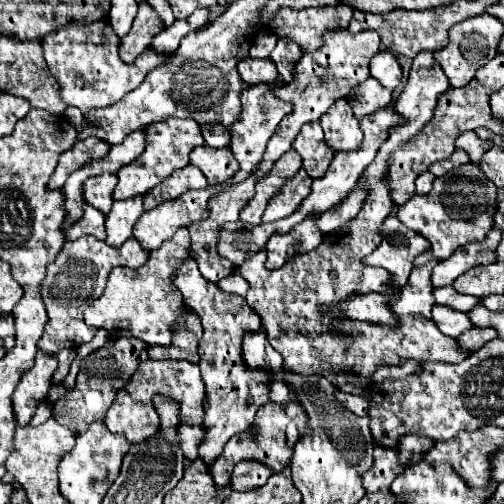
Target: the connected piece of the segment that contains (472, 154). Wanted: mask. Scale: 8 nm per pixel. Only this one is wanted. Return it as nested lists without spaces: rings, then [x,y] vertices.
[[[465,132],[465,134],[461,134],[457,140],[455,140],[455,146],[457,148],[463,148],[467,154],[469,154],[469,158],[471,158],[471,162],[479,162],[481,160],[481,156],[493,146],[491,142],[487,142],[487,140],[481,140],[475,132]]]

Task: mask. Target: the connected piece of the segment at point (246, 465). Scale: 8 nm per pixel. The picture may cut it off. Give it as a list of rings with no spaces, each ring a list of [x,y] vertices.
[[[243,460],[243,464],[237,464],[233,468],[231,486],[233,490],[253,490],[257,486],[263,486],[269,476],[271,470],[263,468],[263,464],[255,464],[255,460]]]

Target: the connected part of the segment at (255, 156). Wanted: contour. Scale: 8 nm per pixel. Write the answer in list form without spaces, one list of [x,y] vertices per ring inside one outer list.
[[[255,84],[255,86],[247,86],[243,92],[241,92],[241,104],[243,104],[243,110],[241,110],[241,120],[235,122],[229,130],[231,130],[231,152],[235,154],[237,162],[239,162],[239,172],[227,180],[227,184],[237,184],[241,180],[245,180],[251,170],[255,168],[255,164],[261,160],[263,152],[265,152],[265,146],[267,146],[267,140],[275,134],[281,118],[291,112],[291,104],[283,104],[281,100],[277,100],[269,88],[271,84]]]

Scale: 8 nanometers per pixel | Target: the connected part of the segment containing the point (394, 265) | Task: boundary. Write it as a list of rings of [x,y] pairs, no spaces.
[[[389,216],[381,228],[383,242],[379,248],[375,248],[373,254],[367,256],[369,266],[381,266],[395,274],[397,286],[407,284],[407,276],[413,270],[413,260],[431,248],[429,240],[419,236],[417,232],[411,232],[405,228],[397,216]]]

